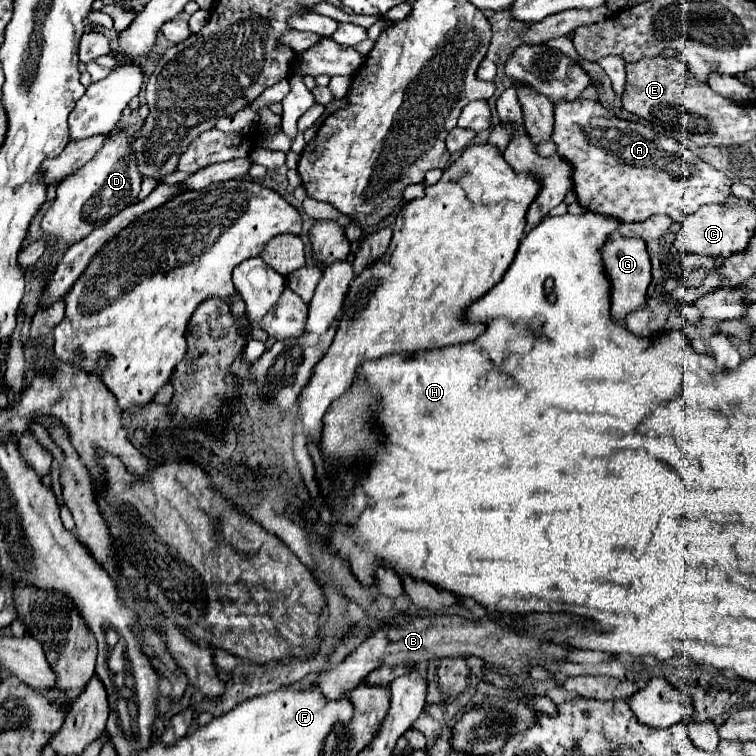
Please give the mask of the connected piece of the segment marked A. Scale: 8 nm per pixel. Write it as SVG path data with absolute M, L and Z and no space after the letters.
M580 97L574 101L554 103L552 141L556 143L558 155L568 159L574 169L572 181L574 181L578 203L592 213L600 213L600 215L614 217L618 221L628 221L628 223L644 221L652 215L662 213L662 215L668 215L674 223L682 223L692 211L698 211L698 207L708 203L726 207L728 199L732 197L732 191L730 191L732 183L722 171L714 169L694 153L690 153L680 141L658 135L656 131L640 123L618 119L616 115L608 113L598 101Z

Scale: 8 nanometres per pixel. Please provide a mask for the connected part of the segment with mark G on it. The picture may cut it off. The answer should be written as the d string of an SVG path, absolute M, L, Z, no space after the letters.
M608 239L602 247L602 261L606 275L610 279L610 289L618 289L618 321L630 313L640 309L646 303L646 289L650 285L650 259L646 253L644 239Z

